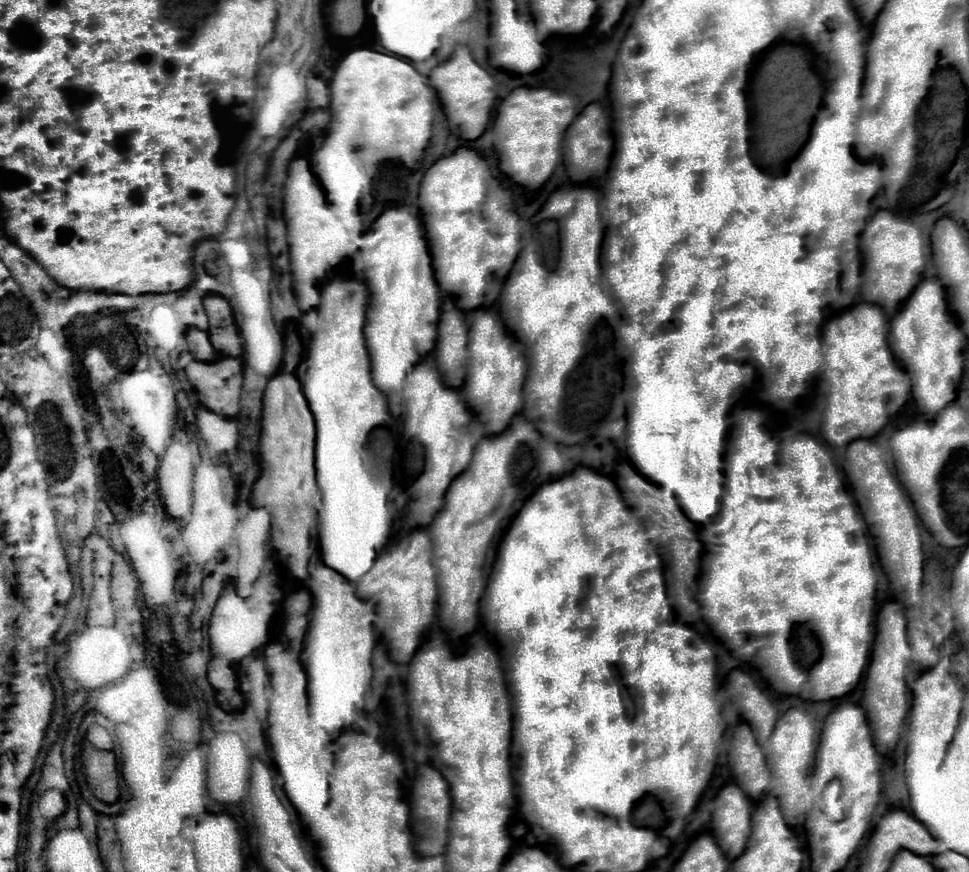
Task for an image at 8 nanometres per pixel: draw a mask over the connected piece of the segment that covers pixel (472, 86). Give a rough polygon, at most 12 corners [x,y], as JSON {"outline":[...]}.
{"outline":[[457,48],[431,70],[453,134],[477,140],[495,80]]}

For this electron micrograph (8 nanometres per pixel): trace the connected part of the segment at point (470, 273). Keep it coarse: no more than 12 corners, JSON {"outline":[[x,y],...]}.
{"outline":[[471,148],[439,158],[417,208],[435,280],[493,306],[517,260],[511,194]]}

